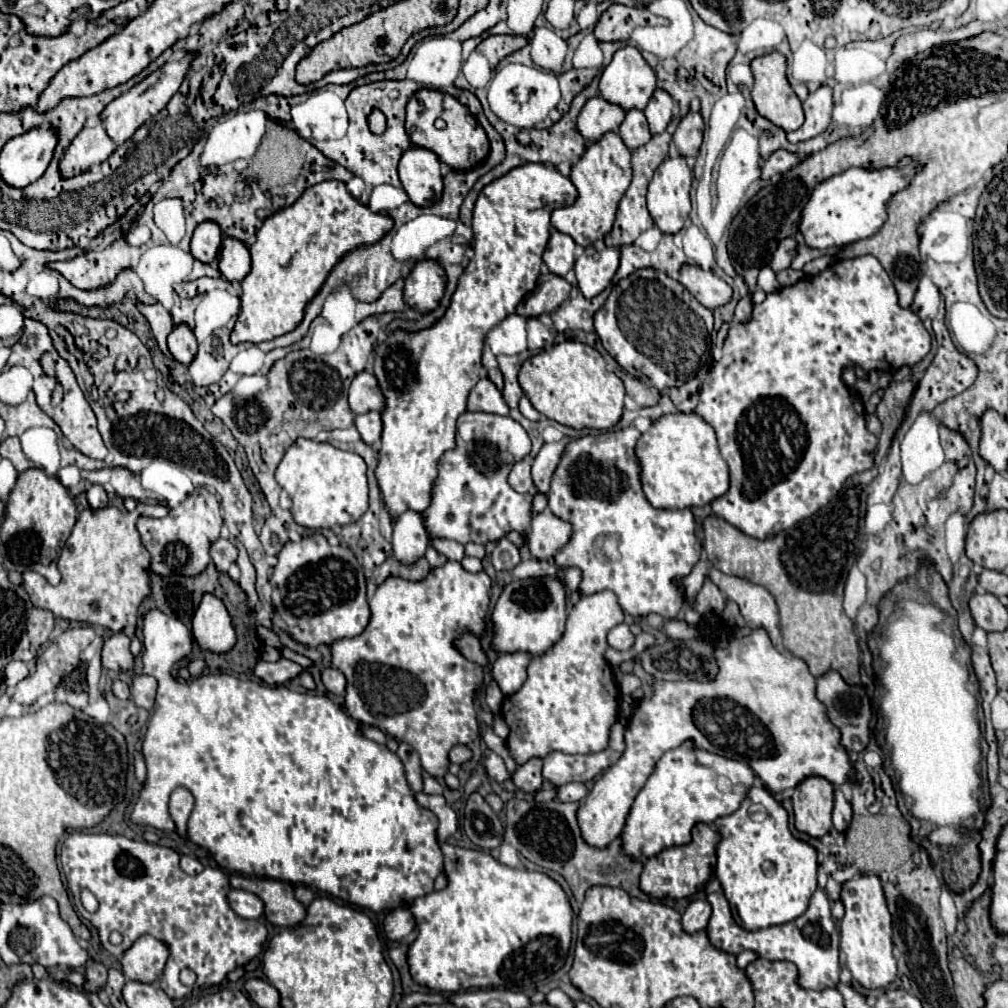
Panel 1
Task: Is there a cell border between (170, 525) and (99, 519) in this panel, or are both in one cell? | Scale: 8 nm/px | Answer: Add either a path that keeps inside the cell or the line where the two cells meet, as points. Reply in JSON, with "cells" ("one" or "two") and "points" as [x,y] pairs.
{"cells":"two","points":[[152,571],[150,570],[151,554],[149,554],[149,551],[141,542],[136,523],[141,516],[165,517],[169,513],[169,509]]}

